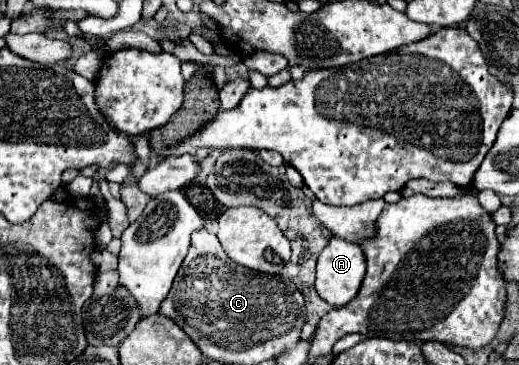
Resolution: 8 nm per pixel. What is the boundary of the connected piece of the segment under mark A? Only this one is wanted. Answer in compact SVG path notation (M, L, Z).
M332 235L330 243L326 245L326 249L318 257L316 291L332 307L344 307L346 303L350 303L358 295L364 273L366 273L366 259L364 259L362 249L352 243L344 243L344 239L336 239L336 235Z

